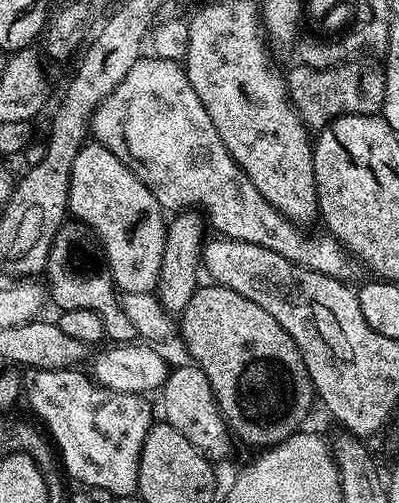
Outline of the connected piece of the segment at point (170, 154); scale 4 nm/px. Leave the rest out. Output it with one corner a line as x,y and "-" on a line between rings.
149,58
139,59
130,73
122,77
122,85
98,104
90,122
91,138
121,159
144,182
146,189
154,193
165,212
199,209
217,236
260,245
314,273
352,281
357,260
337,239
327,233
308,236
303,226
280,215
254,189
254,181
246,177
222,145
218,129
210,121
206,105
198,101
198,93
194,93
194,85
190,85
183,66
174,60

